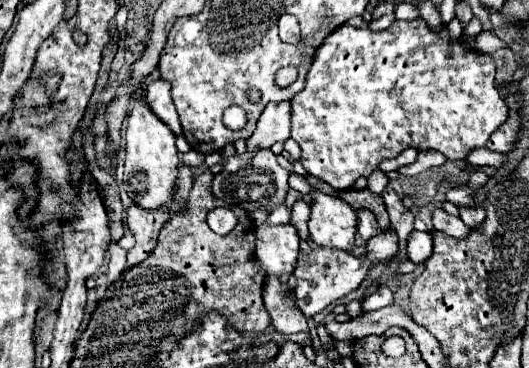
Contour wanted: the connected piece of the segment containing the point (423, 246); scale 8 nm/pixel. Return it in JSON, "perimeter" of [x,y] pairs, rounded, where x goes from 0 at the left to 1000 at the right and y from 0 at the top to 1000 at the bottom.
{"perimeter":[[[781,625],[773,636],[773,652],[769,652],[769,701],[781,712],[781,717],[796,717],[811,701],[815,690],[815,636],[811,630],[788,630]]]}

